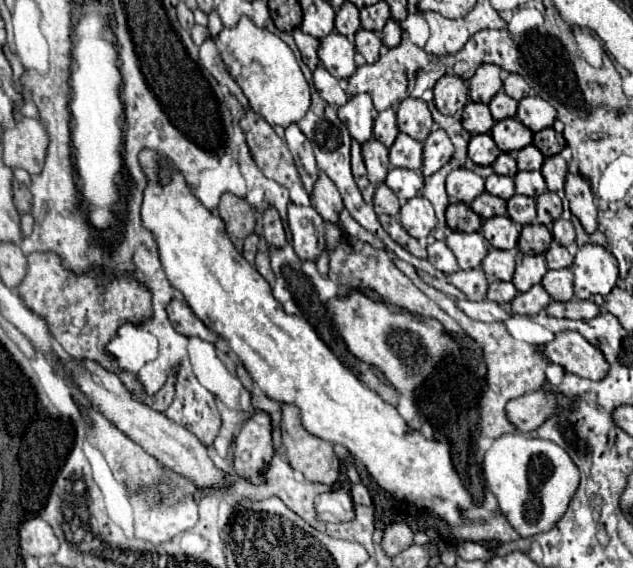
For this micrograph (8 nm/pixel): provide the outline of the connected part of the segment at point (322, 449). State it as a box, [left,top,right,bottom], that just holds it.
[281,404,339,486]

